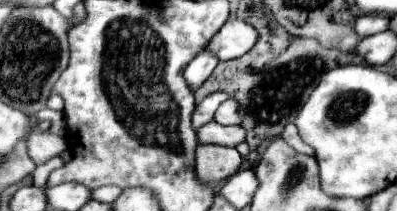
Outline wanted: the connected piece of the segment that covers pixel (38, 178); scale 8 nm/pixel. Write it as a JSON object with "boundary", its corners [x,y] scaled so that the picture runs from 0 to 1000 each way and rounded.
{"boundary":[[[113,768],[113,777],[98,777],[88,796],[88,825],[83,825],[83,882],[113,882],[113,863],[118,863],[118,834],[134,815],[134,806],[144,806],[144,796],[154,796],[164,768]]]}

